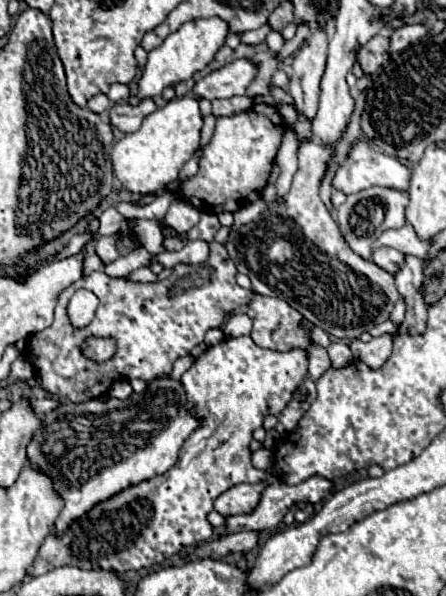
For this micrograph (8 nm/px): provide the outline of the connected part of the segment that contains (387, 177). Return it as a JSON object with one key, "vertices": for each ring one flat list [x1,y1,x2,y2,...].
{"vertices":[[367,141,355,143,349,159,339,167,333,187,343,193,359,193,373,185,407,191,411,171,395,157,377,153]]}

